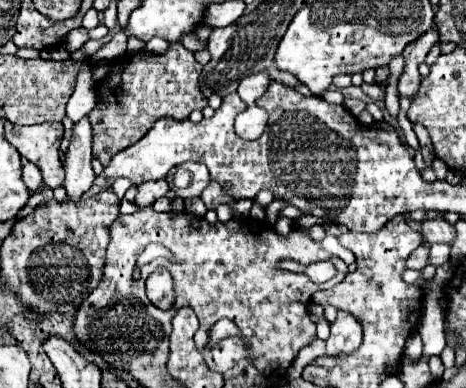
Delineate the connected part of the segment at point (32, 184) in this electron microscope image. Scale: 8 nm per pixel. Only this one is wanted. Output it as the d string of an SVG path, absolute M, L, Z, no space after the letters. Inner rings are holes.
M24 160L24 164L22 164L22 180L24 180L24 184L26 184L30 190L36 190L36 188L42 184L42 176L40 176L38 166L34 166L32 162Z

